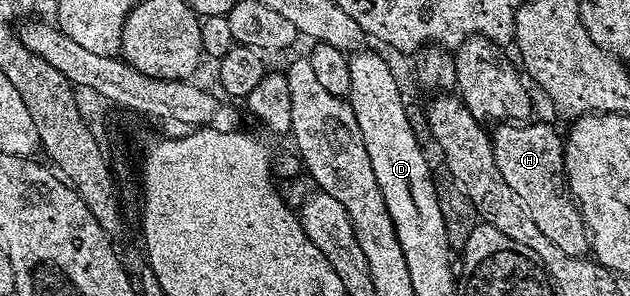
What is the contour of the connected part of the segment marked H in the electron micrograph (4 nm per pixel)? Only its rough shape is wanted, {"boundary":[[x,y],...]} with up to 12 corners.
{"boundary":[[554,127],[491,131],[498,172],[566,256],[590,239]]}

